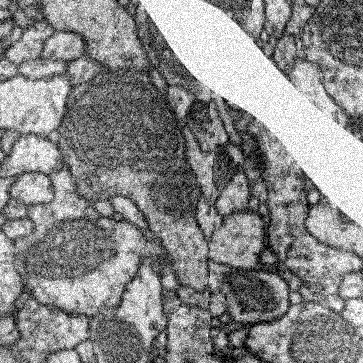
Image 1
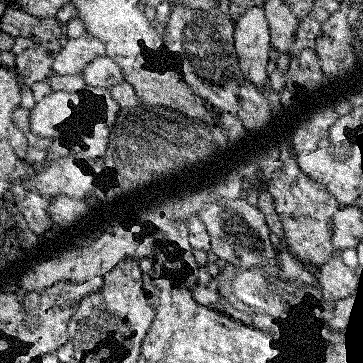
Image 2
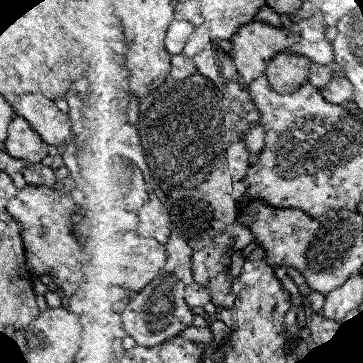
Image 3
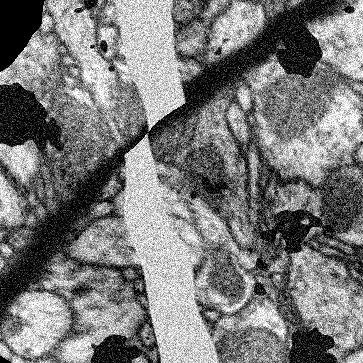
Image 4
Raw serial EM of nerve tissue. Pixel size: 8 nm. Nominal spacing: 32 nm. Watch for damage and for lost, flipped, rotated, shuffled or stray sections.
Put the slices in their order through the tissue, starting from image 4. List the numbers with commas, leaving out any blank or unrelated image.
4, 3, 1, 2

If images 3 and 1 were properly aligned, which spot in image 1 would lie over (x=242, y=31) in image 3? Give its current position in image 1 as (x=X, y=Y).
(x=34, y=136)

